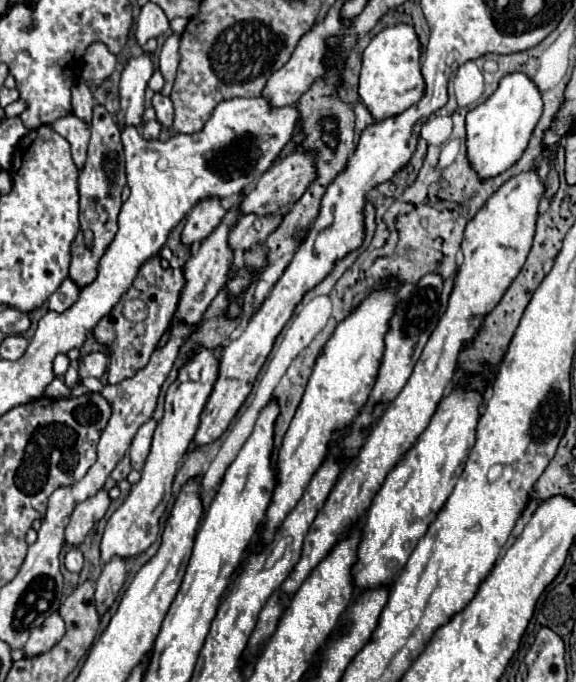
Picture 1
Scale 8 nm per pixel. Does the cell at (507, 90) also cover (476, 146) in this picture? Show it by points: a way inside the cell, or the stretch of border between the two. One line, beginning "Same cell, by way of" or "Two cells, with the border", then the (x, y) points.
Same cell, by way of (492, 107), (480, 141)

